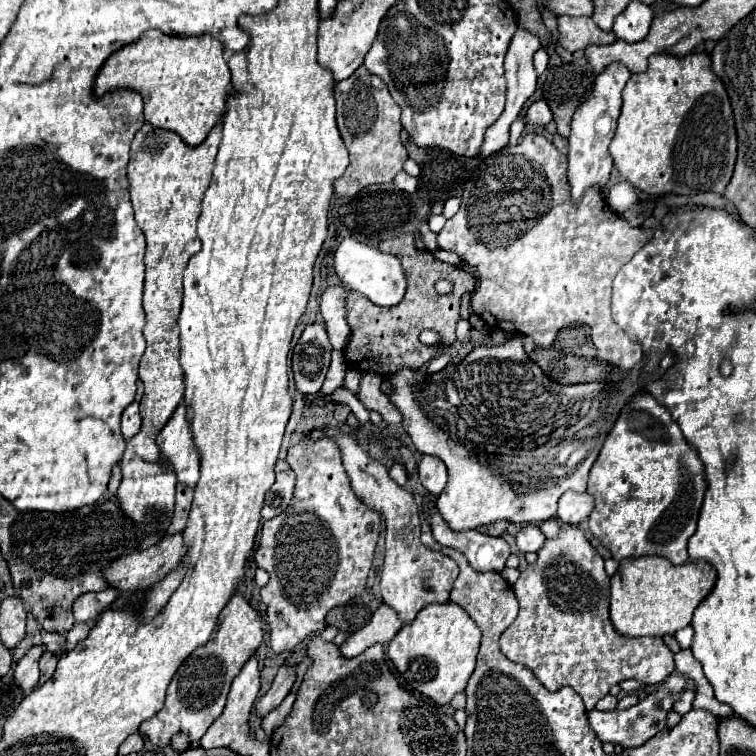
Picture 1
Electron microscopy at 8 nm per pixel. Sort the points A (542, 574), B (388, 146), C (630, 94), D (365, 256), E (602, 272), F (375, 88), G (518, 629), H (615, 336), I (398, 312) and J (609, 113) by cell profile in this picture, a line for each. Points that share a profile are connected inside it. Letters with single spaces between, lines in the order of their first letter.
A G
B F
C
D
E H
I
J

